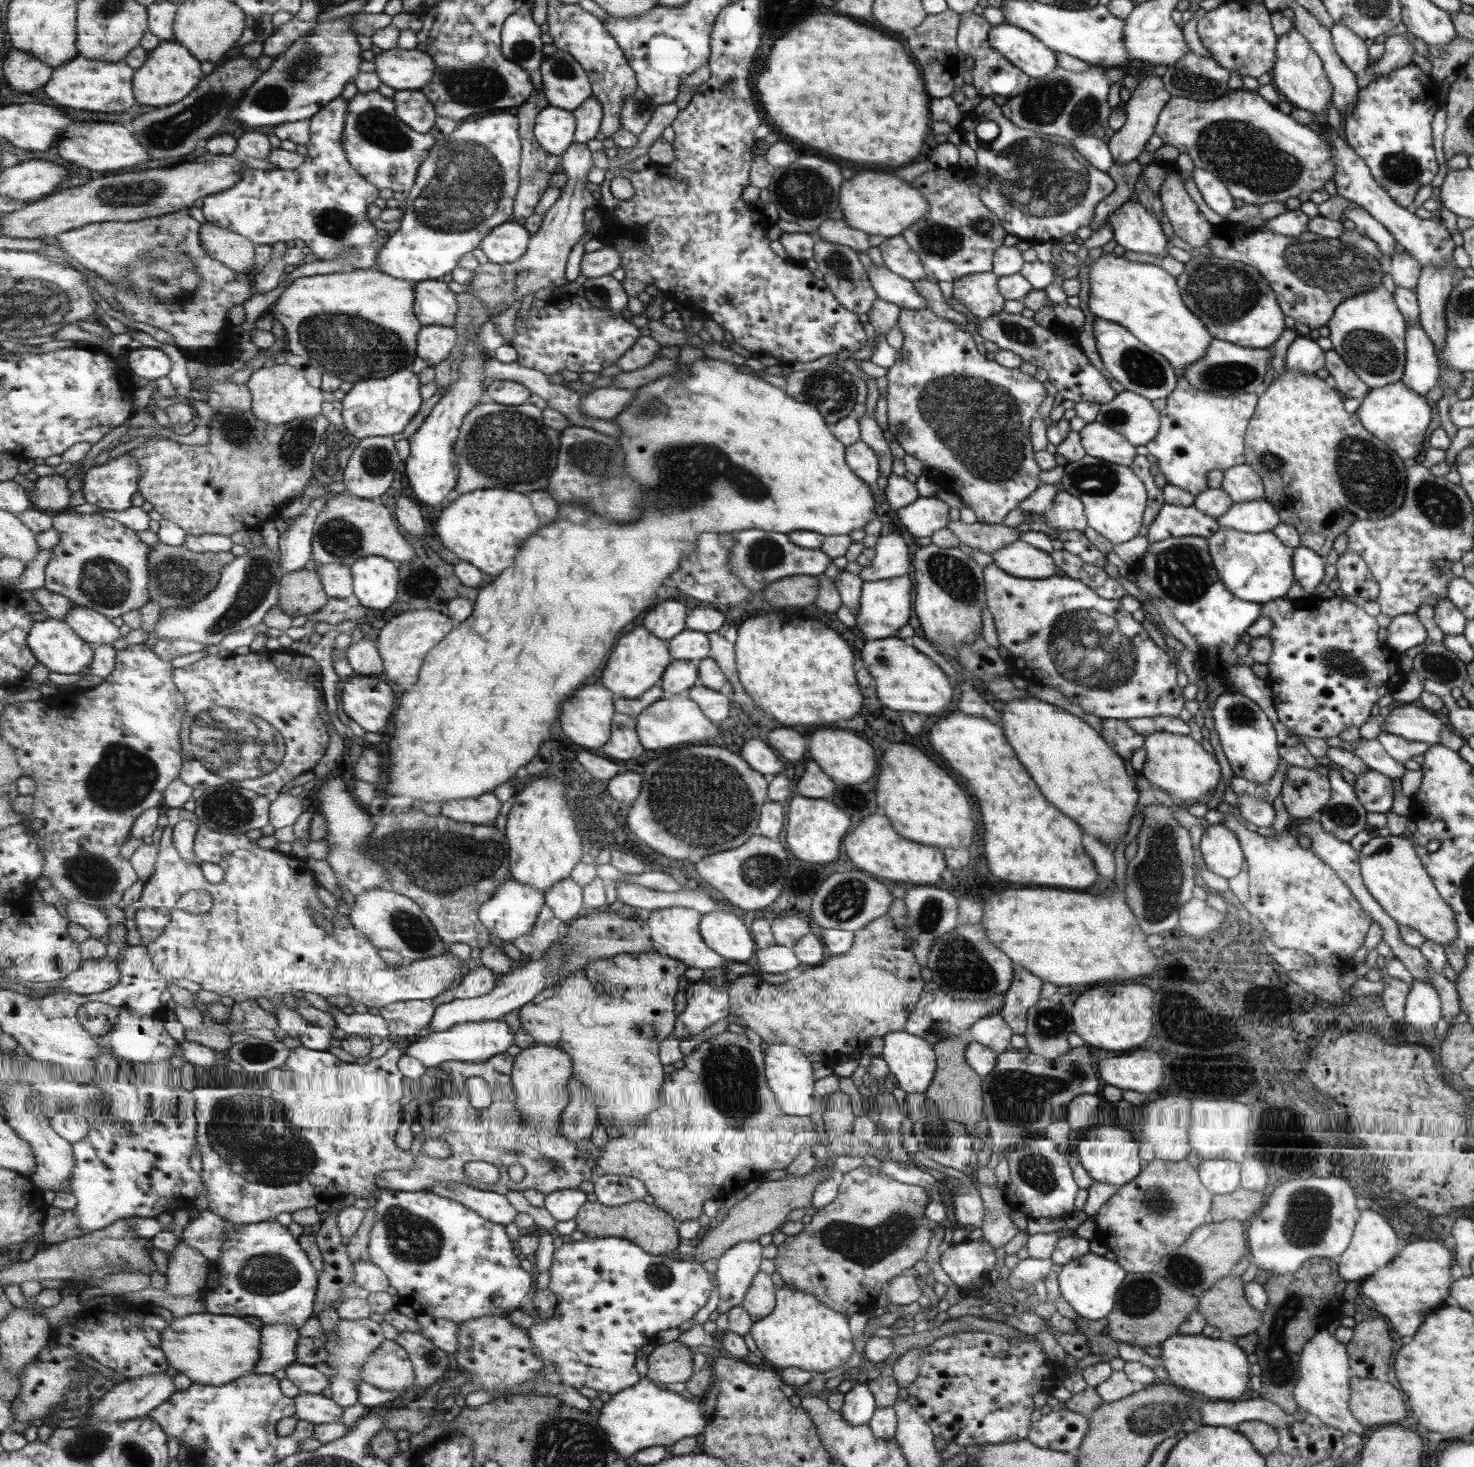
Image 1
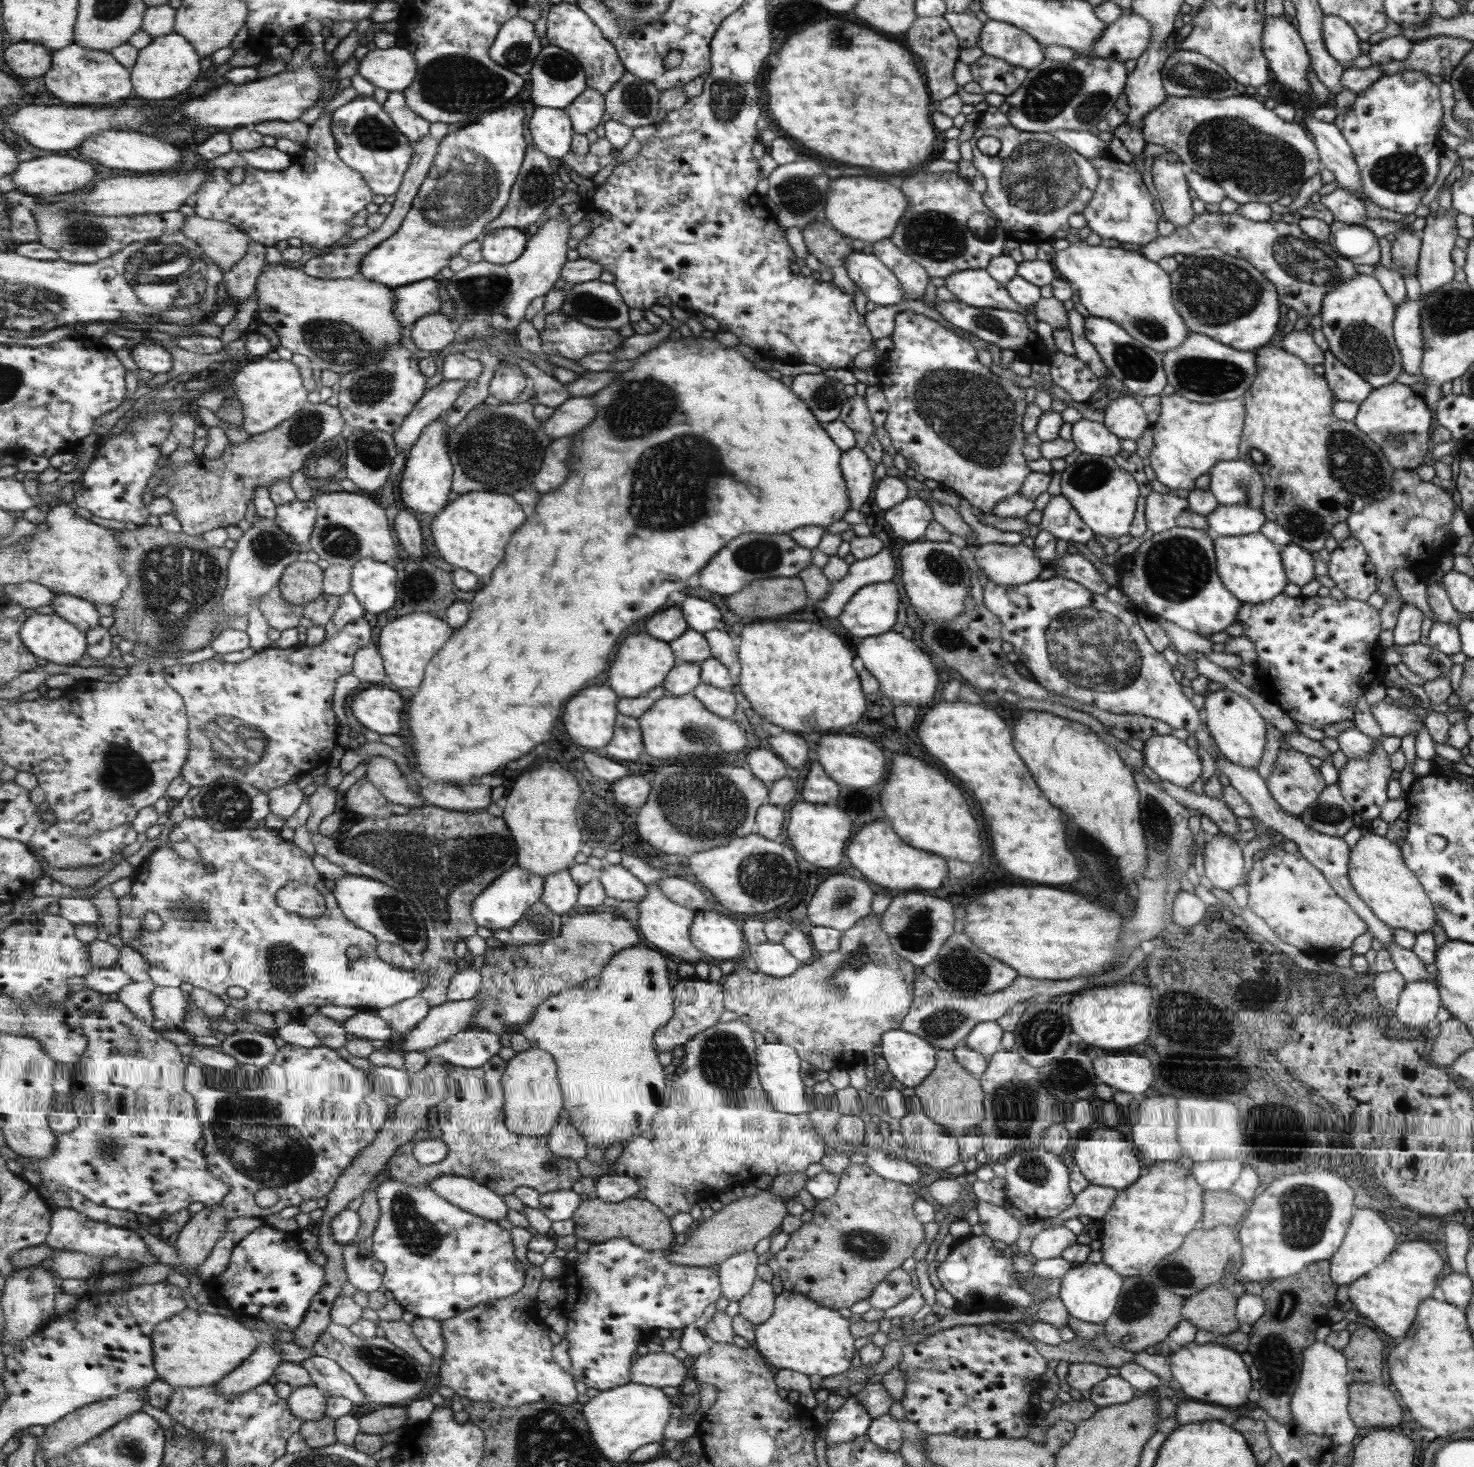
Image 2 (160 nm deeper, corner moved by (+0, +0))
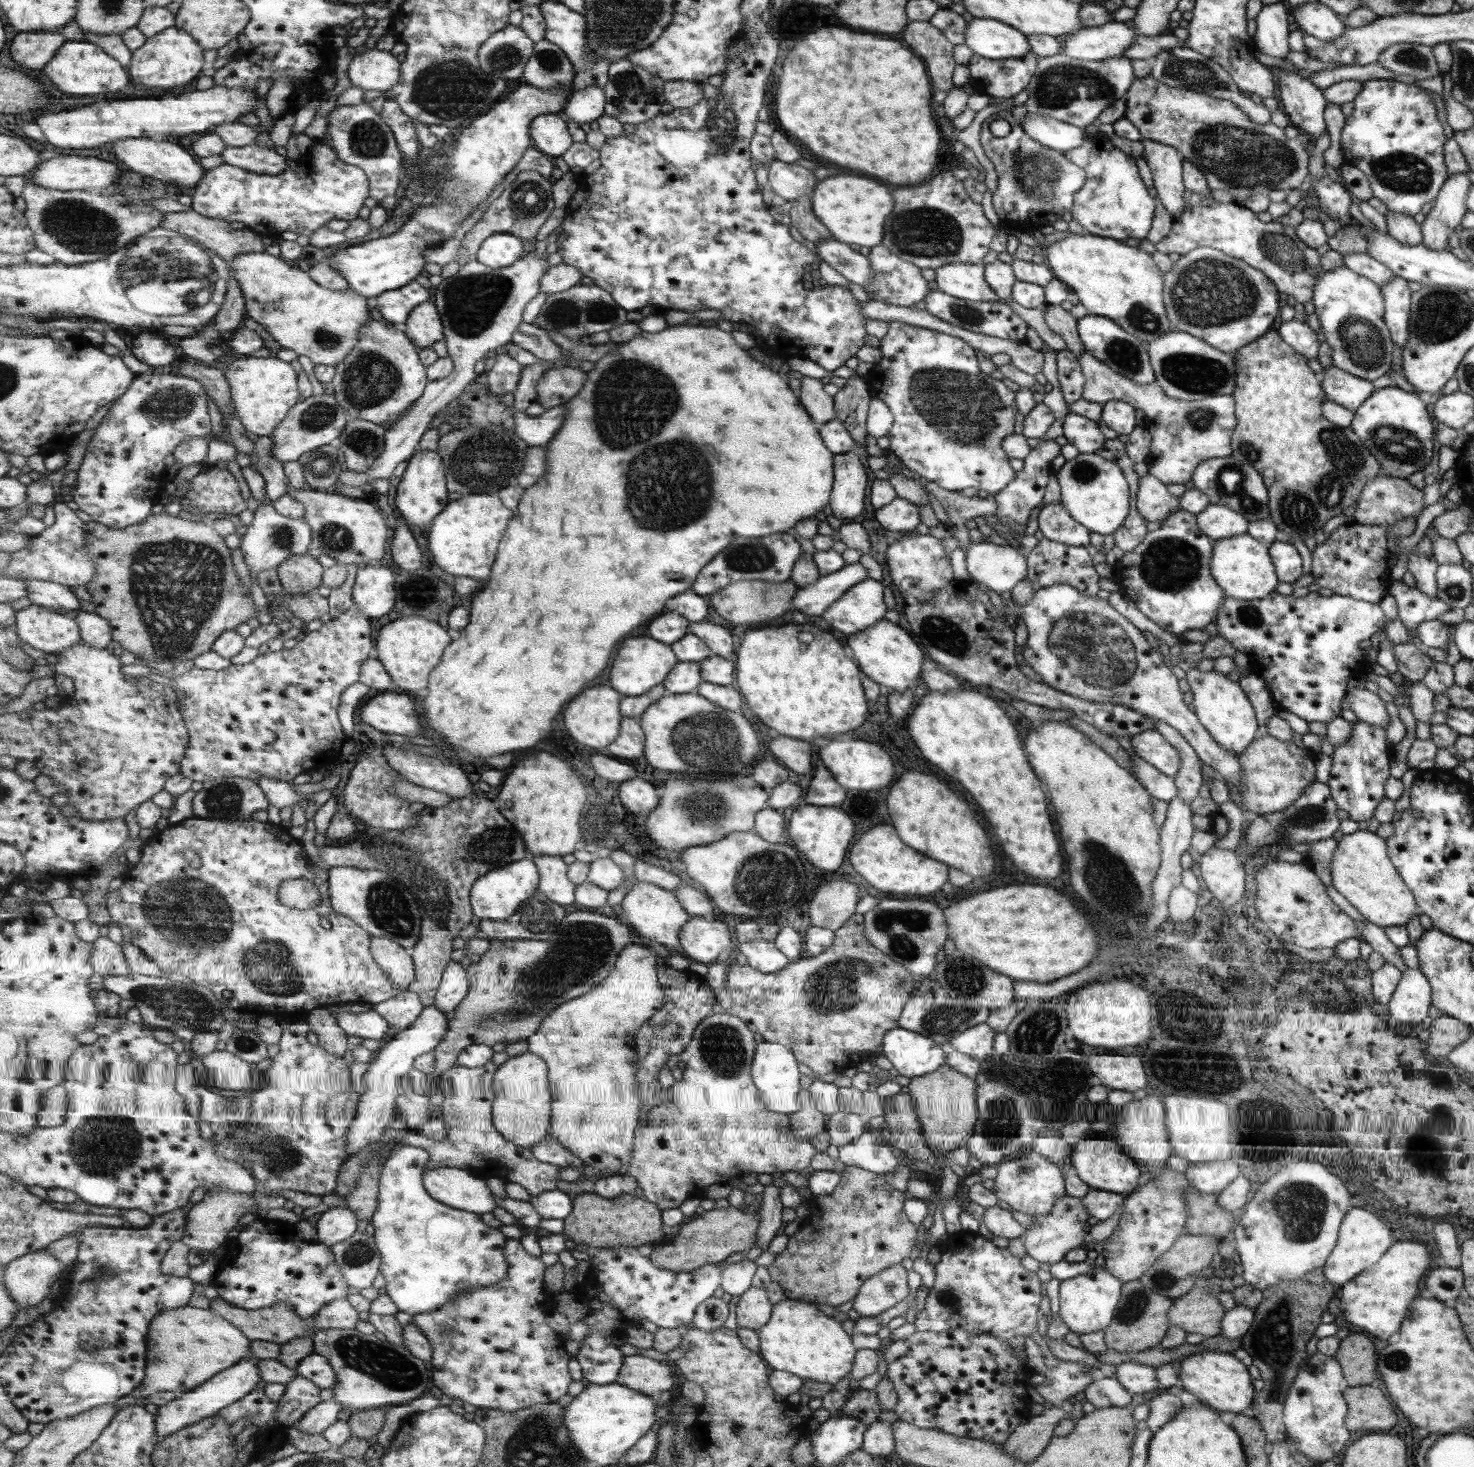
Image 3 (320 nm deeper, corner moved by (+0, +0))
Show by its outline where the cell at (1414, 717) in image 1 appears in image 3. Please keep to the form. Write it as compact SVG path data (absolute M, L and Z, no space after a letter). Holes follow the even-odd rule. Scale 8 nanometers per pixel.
M1353 688L1353 690L1346 690L1342 700L1348 704L1348 709L1355 714L1358 721L1387 726L1388 716L1385 705L1377 694L1364 688Z

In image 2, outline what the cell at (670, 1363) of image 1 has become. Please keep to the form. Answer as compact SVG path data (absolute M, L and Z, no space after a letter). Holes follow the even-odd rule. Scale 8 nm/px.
M647 1353L636 1358L630 1377L631 1381L645 1386L678 1388L690 1374L689 1370L688 1360L675 1358L673 1353Z

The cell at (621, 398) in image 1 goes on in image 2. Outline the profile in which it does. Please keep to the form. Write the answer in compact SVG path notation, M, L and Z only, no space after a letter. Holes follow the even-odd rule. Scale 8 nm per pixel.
M594 395L569 398L546 421L541 422L540 428L553 441L567 438L583 430L595 418L596 412Z

